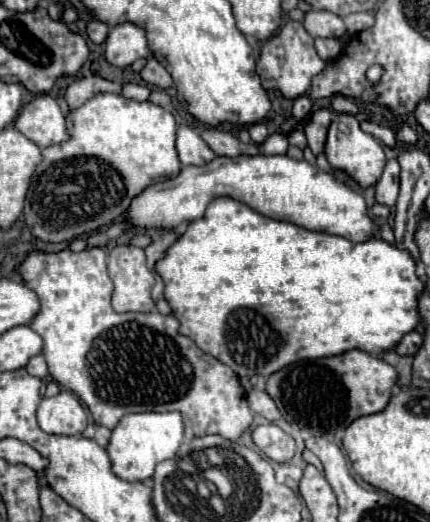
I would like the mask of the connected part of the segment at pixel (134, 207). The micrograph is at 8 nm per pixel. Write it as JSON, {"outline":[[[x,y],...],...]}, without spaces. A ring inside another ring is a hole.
{"outline":[[[241,155],[235,159],[215,157],[211,163],[207,163],[203,167],[183,167],[175,179],[155,183],[153,187],[147,187],[137,199],[133,199],[133,203],[129,207],[129,219],[135,227],[173,229],[181,221],[199,219],[205,213],[209,201],[213,201],[215,197],[231,197],[231,199],[237,199],[237,201],[249,205],[251,209],[255,209],[257,213],[261,213],[265,217],[289,221],[289,223],[295,223],[309,231],[341,235],[349,241],[367,241],[377,235],[377,223],[371,217],[371,213],[365,205],[365,199],[357,191],[353,191],[345,183],[337,181],[333,173],[321,171],[317,165],[309,165],[307,161],[295,161],[287,155],[255,155],[255,157]]]}

